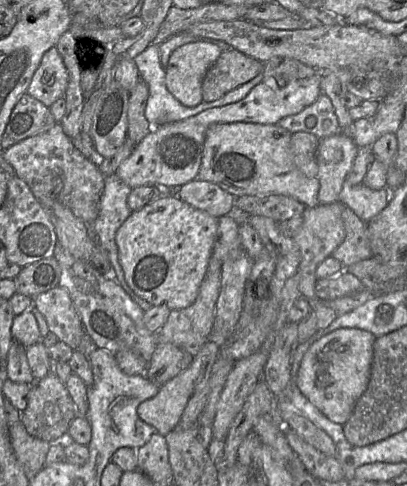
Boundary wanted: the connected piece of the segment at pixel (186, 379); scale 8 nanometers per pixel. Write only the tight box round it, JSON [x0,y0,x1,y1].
[137,355,206,435]

